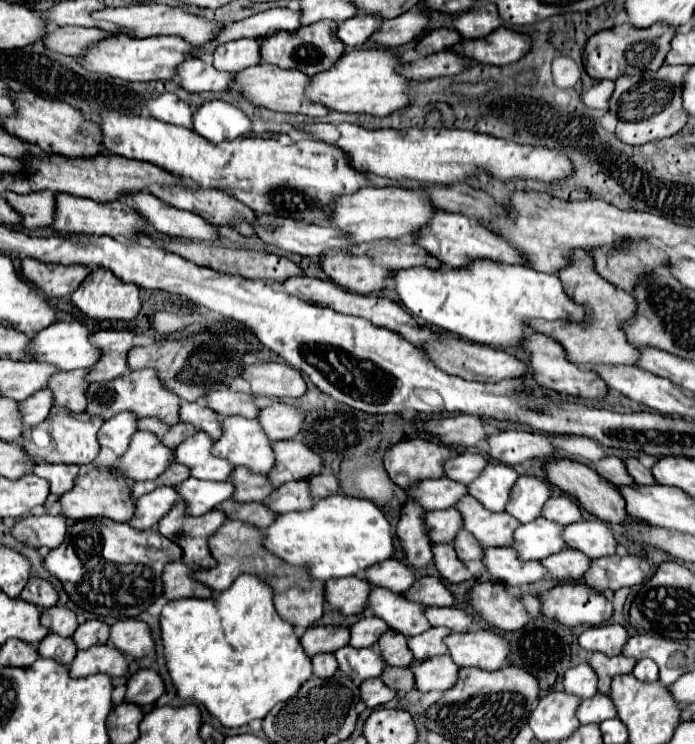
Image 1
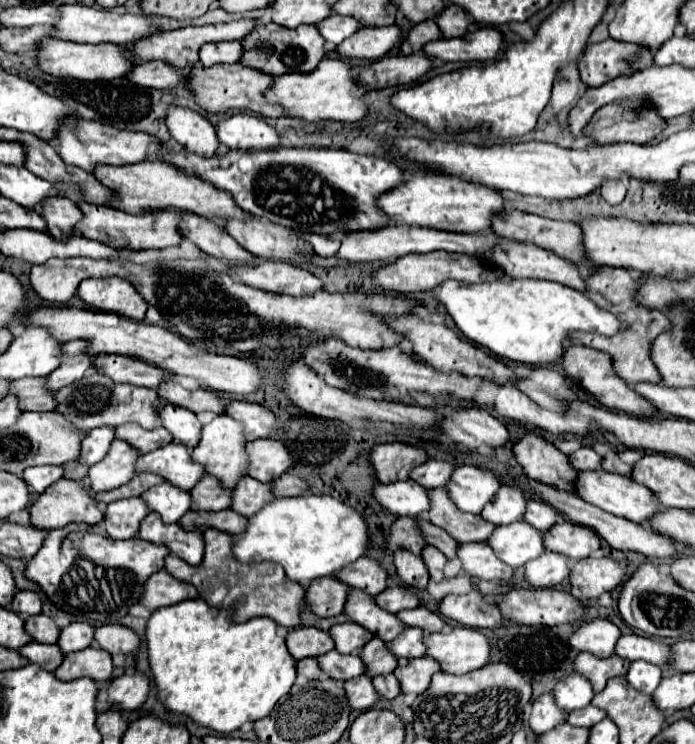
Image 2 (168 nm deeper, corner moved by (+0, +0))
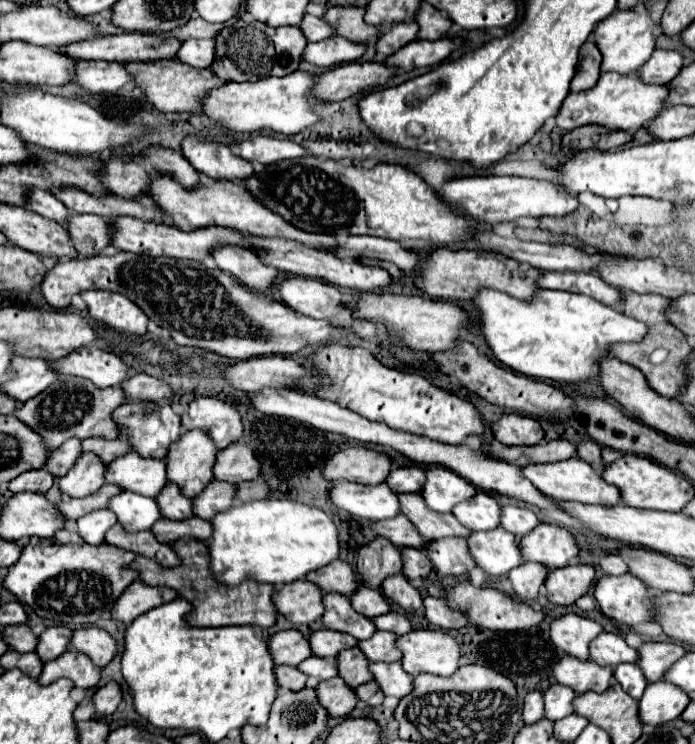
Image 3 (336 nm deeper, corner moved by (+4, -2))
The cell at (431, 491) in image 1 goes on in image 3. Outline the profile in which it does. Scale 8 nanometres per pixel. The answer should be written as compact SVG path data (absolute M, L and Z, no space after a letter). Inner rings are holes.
M333 480L329 500L335 508L365 520L385 520L399 514L399 500L387 484L363 486L347 480Z

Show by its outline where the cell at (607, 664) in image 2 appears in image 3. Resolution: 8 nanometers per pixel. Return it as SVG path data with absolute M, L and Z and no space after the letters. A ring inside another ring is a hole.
M563 656L555 668L553 676L559 684L569 686L575 694L583 692L603 692L611 684L613 678L613 668L611 666L599 666L593 664L591 660L575 660L573 656Z

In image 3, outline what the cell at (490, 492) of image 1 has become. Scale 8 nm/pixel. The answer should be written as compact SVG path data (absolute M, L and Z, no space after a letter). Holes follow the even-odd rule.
M443 466L425 470L425 484L419 490L427 508L435 512L451 512L455 504L469 500L475 492L477 488L471 482Z

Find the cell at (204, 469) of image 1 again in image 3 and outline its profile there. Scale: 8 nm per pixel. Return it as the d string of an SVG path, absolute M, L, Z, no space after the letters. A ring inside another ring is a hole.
M127 452L127 456L119 456L119 460L107 464L105 484L119 486L127 492L155 498L165 482L167 476L163 460L141 458L135 452Z

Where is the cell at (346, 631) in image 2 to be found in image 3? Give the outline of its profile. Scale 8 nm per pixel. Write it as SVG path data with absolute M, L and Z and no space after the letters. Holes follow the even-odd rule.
M317 630L309 636L309 644L315 656L319 658L335 658L341 650L345 648L353 648L357 644L357 640L349 634L343 632L335 632L335 630Z

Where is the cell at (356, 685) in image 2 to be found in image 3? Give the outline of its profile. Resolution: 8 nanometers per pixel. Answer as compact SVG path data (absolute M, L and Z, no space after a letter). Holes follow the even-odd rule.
M339 676L319 682L315 692L319 696L319 704L323 704L323 708L327 708L327 714L333 718L349 716L349 712L359 702L355 696L355 690L345 686L345 682Z

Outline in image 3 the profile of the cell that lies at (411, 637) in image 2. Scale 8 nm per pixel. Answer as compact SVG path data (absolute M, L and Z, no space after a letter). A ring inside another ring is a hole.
M375 632L371 640L357 642L359 650L365 654L369 662L397 662L401 660L401 652L395 646L397 636L393 632Z

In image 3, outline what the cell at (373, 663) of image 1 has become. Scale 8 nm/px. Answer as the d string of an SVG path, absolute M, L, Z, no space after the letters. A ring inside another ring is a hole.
M309 656L297 666L303 674L317 678L317 680L329 680L337 676L337 664L331 658L319 658L319 656Z

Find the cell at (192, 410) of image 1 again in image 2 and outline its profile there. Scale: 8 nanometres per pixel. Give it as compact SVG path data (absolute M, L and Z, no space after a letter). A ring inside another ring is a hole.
M163 404L159 406L159 420L173 434L175 442L181 442L189 448L195 448L199 444L201 426L199 426L197 416L191 410L183 410L181 406Z

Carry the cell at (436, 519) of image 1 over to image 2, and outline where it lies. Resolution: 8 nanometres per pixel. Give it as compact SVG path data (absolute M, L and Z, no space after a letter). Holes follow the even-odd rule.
M397 518L387 538L387 552L393 554L395 548L407 548L413 554L421 554L425 546L427 542L419 530L419 518Z

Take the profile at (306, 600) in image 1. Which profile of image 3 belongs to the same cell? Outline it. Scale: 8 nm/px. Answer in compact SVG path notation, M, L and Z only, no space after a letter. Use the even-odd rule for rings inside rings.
M183 538L175 540L171 544L175 554L181 558L181 564L175 568L161 568L155 560L147 560L145 556L137 556L127 568L139 572L139 580L149 586L167 586L173 588L179 598L187 600L193 606L193 612L185 616L187 624L191 626L261 626L269 628L275 624L277 610L273 606L273 586L271 584L259 584L253 580L245 580L239 586L225 586L219 584L207 566L209 562L209 550L203 542L195 538Z

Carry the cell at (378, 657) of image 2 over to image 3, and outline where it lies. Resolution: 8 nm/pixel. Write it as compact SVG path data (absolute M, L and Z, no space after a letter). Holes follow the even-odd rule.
M347 648L347 650L339 652L337 664L339 664L339 676L353 690L357 686L373 680L371 672L367 668L369 660L365 660L365 656L363 656L363 652L359 648Z

